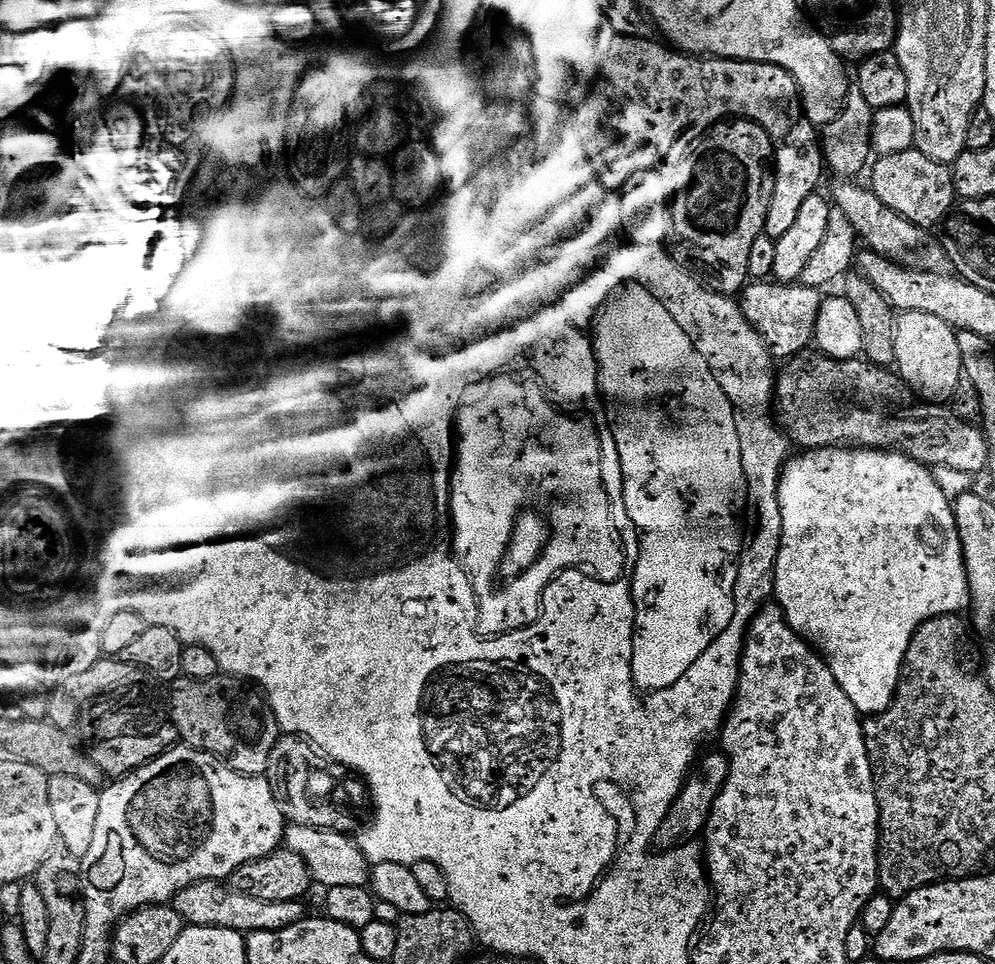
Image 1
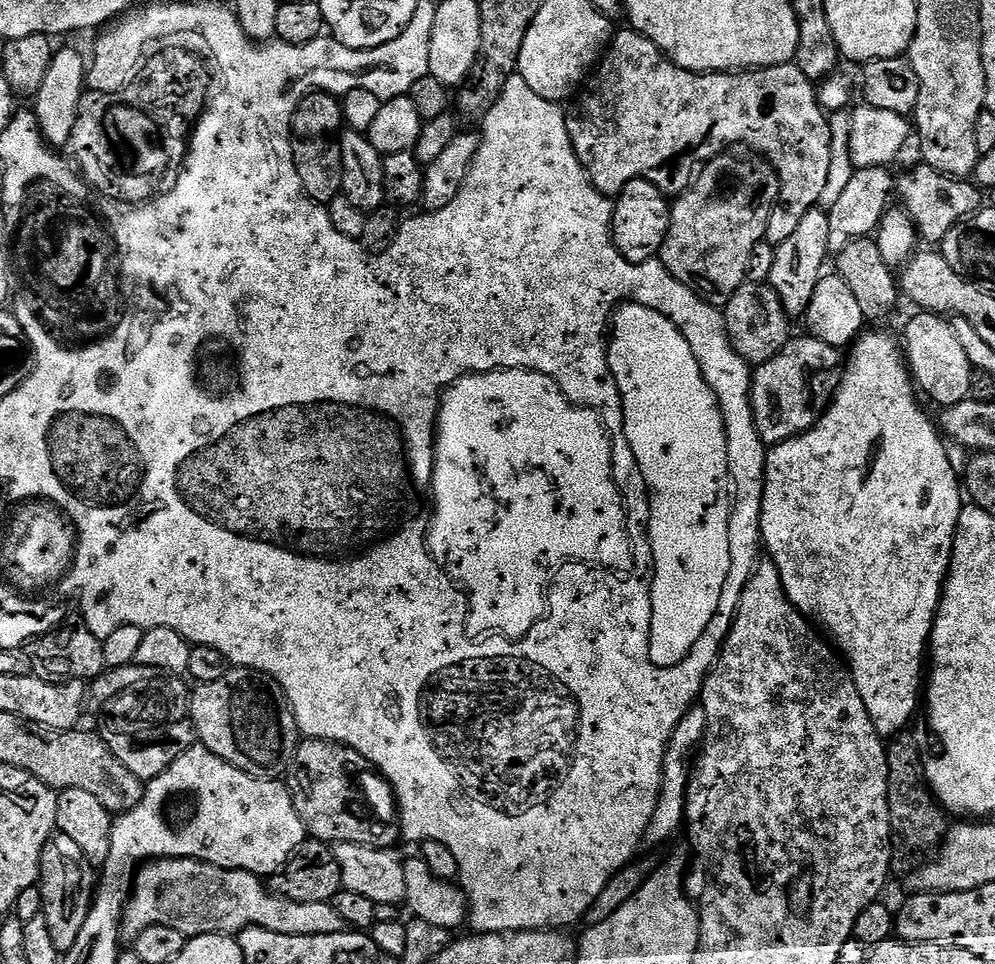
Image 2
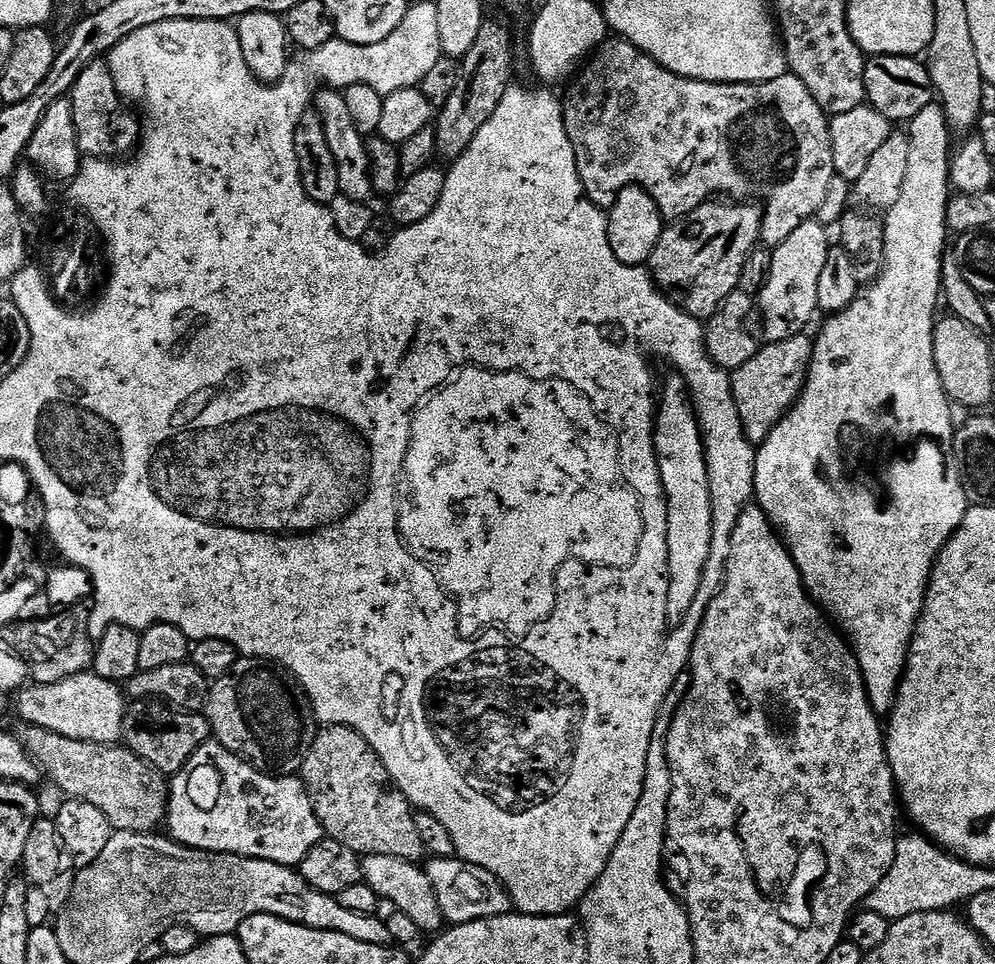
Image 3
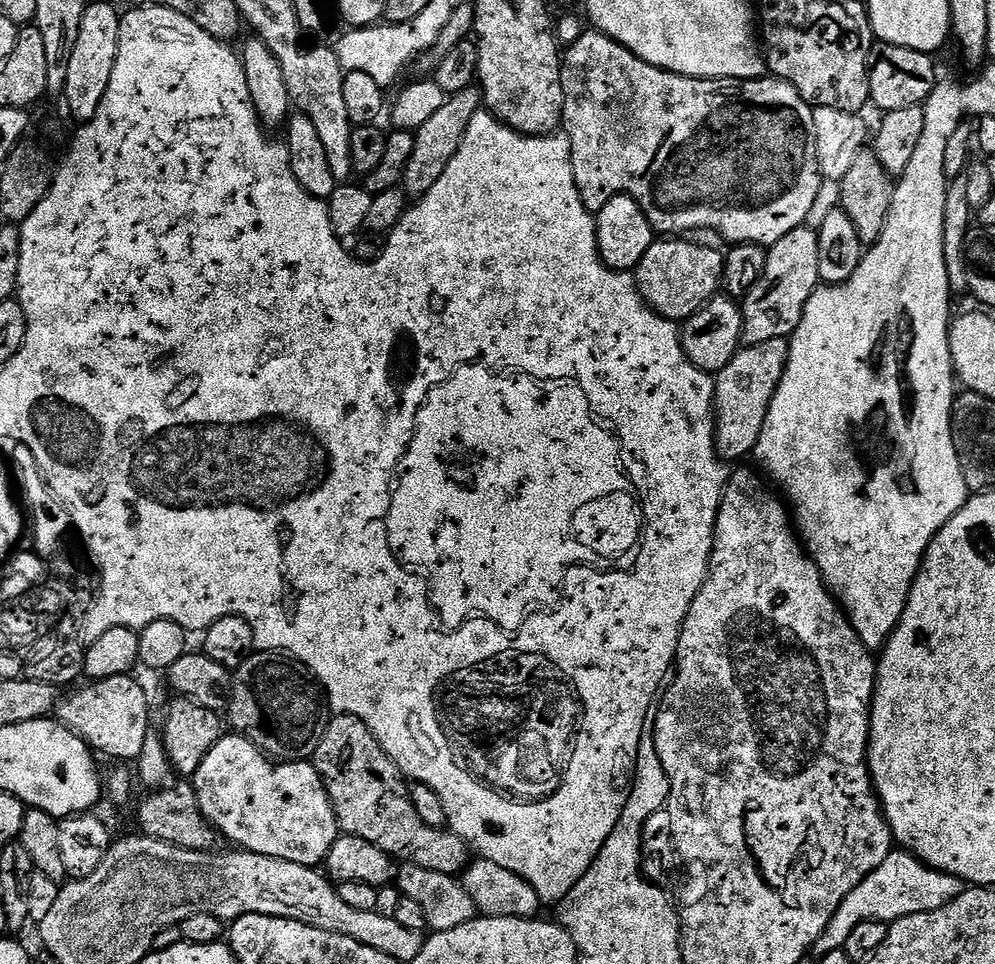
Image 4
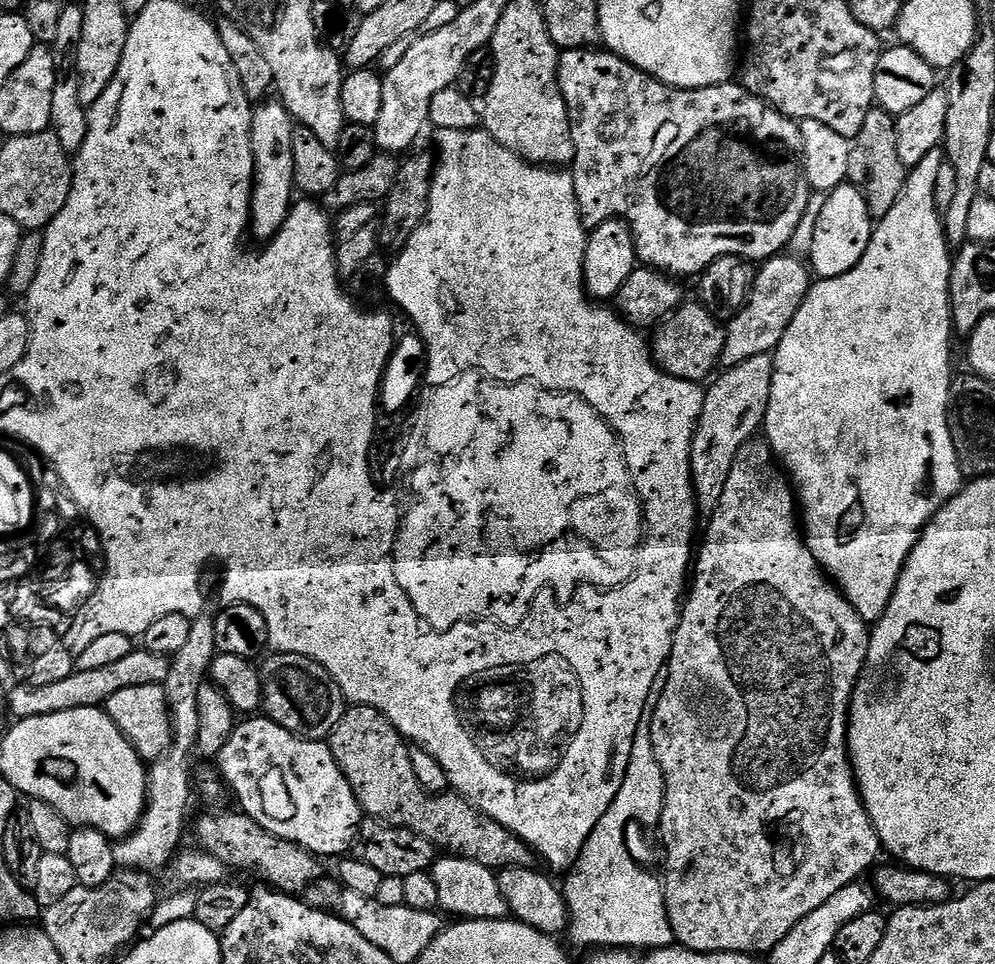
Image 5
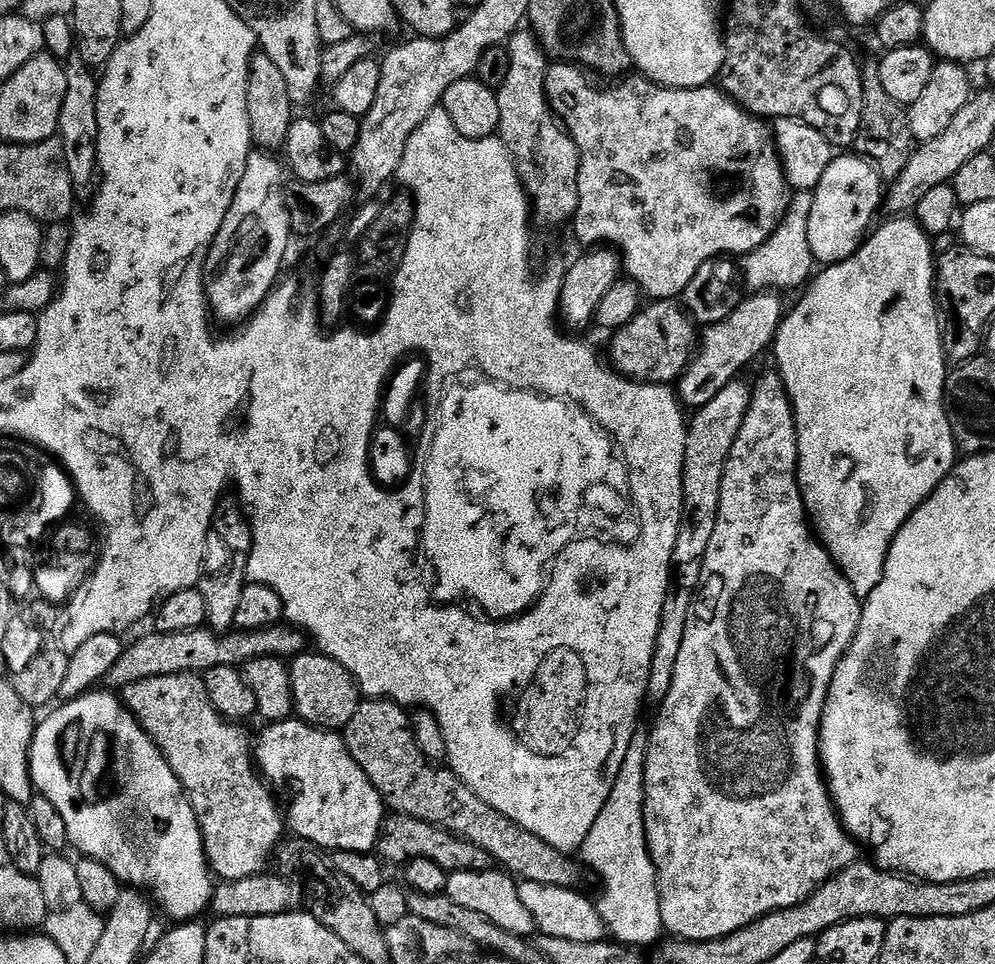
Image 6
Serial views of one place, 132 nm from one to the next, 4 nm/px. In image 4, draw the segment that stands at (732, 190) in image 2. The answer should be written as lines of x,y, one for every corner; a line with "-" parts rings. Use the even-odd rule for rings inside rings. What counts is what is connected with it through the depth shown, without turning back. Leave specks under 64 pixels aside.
656,238
650,250
642,254
642,262
634,270
636,288
641,298
660,316
683,322
721,291
724,283
725,253
716,248
691,244
688,238

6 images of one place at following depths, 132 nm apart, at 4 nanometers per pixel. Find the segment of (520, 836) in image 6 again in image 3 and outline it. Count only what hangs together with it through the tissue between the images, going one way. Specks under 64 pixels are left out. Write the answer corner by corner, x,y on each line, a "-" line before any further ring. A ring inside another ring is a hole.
341,724
321,727
317,731
316,741
312,743
310,754
303,762
302,779
327,839
342,842
342,846
350,846
350,850
359,852
361,857
389,856
408,860
412,864
420,864
425,859
422,834
416,825
412,805
408,803
404,793
389,780
386,766
380,761
370,742
362,738
362,734

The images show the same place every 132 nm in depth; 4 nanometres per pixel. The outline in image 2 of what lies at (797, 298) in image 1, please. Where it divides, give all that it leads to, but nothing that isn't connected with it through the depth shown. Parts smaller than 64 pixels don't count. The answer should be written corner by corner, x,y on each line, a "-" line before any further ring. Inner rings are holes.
746,282
729,298
728,303
723,305
722,311
732,349
749,366
765,364
788,345
790,317
771,284

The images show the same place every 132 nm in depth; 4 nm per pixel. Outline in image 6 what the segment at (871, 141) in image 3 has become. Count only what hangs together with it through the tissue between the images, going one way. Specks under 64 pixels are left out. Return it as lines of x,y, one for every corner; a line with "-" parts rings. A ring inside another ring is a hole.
778,120
771,125
770,131
776,141
776,150
780,154
780,165
784,167
784,176
788,179
789,189
796,188
800,193
791,197
784,219
772,236
762,246
748,253
742,260
742,280
752,290
781,290
796,288
809,283
813,275
814,257
807,237
807,222
810,217
812,191
819,184
822,174
830,166
834,157
833,145
829,144
823,132
814,130
801,120

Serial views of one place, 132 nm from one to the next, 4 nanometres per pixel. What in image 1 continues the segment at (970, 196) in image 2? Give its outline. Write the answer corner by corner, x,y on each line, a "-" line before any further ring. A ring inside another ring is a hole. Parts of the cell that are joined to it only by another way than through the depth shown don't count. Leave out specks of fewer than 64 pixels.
915,147
902,154
879,157
871,165
871,172
872,193
887,208
894,210
902,218
914,222
922,229
932,230
935,224
936,227
943,225
957,203
958,197
951,167
947,164
935,164
930,158
926,158
926,154
917,152

